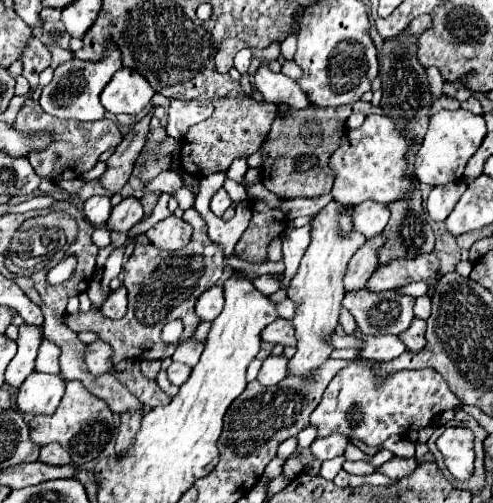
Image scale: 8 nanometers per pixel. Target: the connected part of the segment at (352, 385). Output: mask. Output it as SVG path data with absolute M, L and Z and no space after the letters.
M357 359L331 379L321 403L311 413L311 427L317 429L317 437L343 433L355 435L357 441L377 447L391 435L411 433L427 427L441 411L457 405L457 395L449 391L443 377L433 369L403 369L389 373L383 383L377 383L373 363L369 359Z

